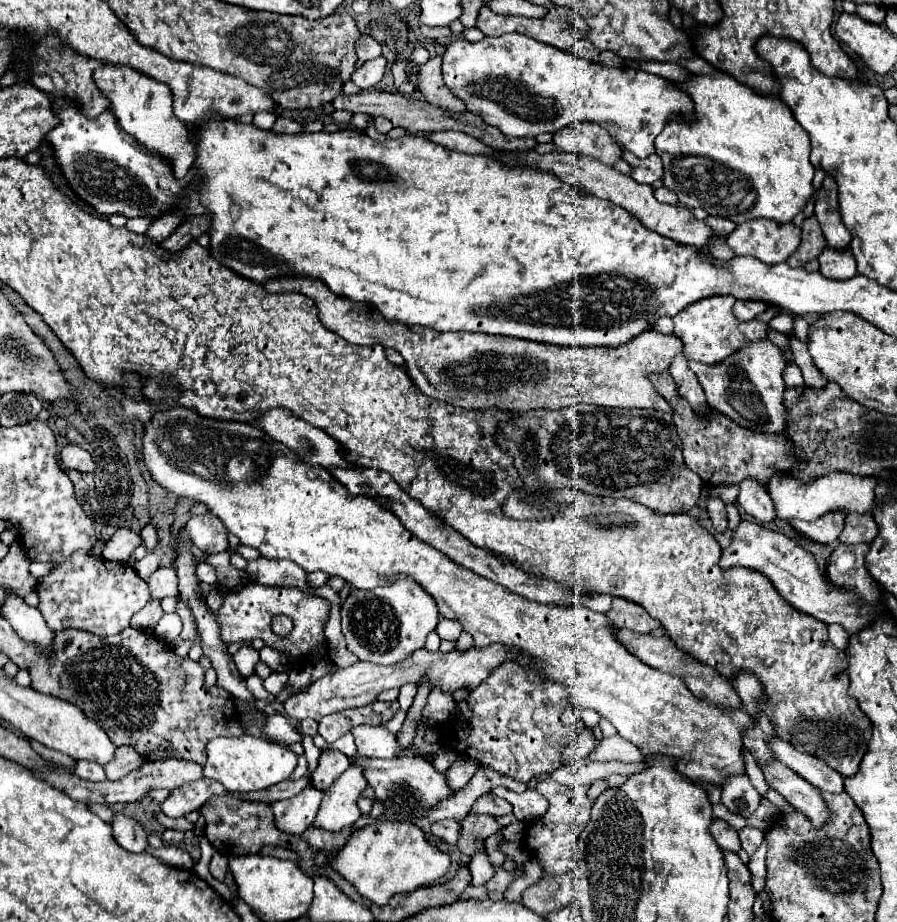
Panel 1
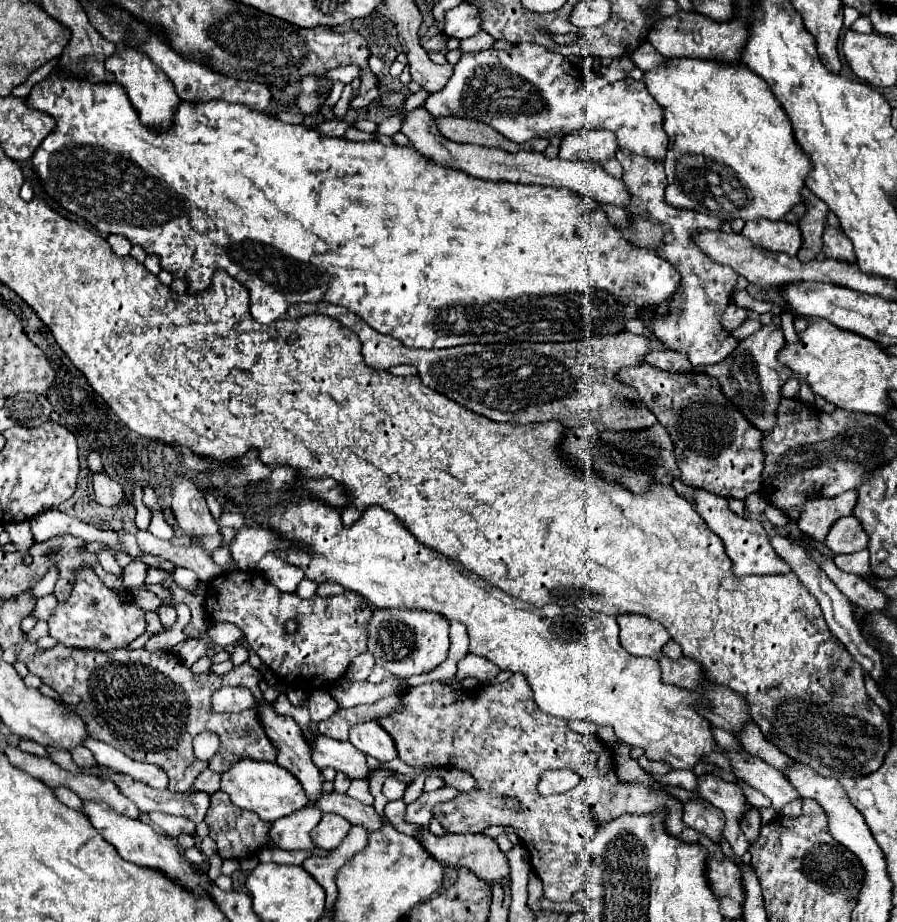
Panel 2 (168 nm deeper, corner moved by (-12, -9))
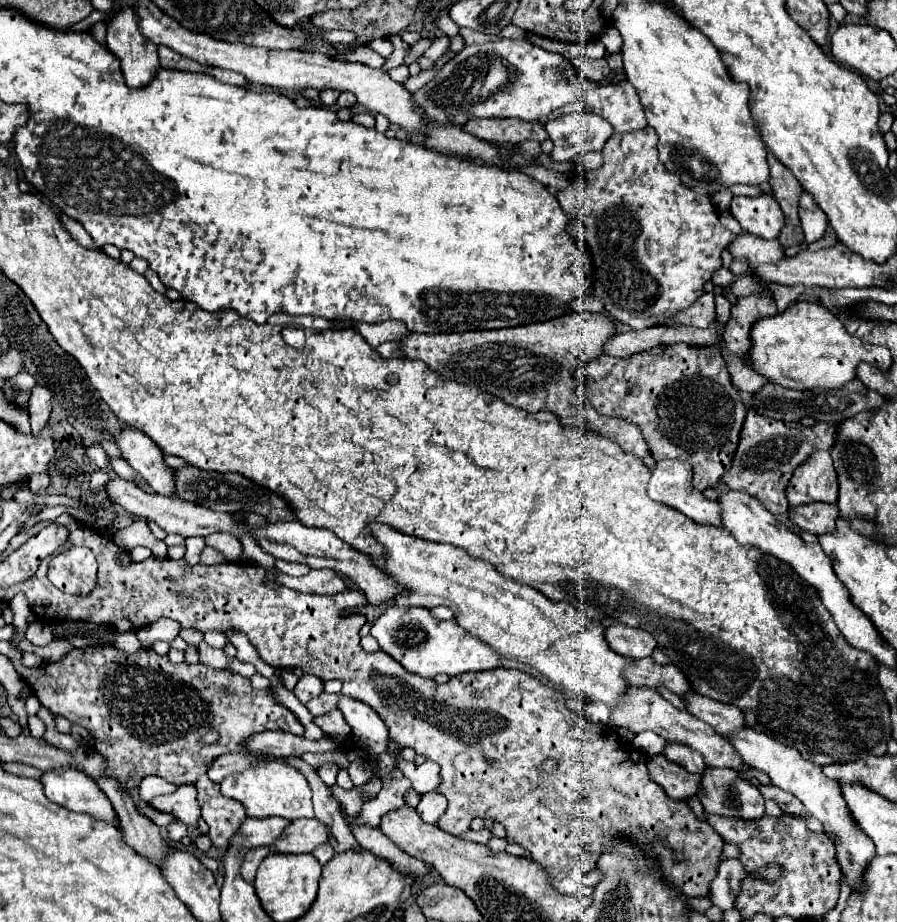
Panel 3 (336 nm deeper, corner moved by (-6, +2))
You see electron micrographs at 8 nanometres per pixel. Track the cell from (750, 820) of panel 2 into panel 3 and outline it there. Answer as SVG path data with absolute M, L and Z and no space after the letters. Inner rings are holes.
M706 766L700 778L700 792L698 800L702 802L704 810L718 816L734 816L742 820L758 820L764 816L764 798L740 772L730 768L712 768Z

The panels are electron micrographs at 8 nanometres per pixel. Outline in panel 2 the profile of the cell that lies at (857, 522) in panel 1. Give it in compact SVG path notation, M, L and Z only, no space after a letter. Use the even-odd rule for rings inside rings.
M844 517L834 523L830 529L824 545L830 547L834 553L856 553L866 549L868 535L854 517Z

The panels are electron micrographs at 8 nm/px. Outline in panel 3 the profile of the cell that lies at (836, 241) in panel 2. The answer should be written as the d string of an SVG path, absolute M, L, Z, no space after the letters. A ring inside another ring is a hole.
M802 192L800 202L798 202L798 214L800 214L800 222L802 222L802 230L806 234L806 242L816 242L824 236L826 232L826 216L822 212L820 206L816 206L814 198L808 192Z

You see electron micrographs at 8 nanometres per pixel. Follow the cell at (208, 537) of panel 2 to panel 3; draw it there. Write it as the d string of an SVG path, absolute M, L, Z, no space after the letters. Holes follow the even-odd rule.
M124 428L116 436L120 456L140 474L154 492L162 496L174 496L174 478L172 470L164 462L162 450L136 428Z

